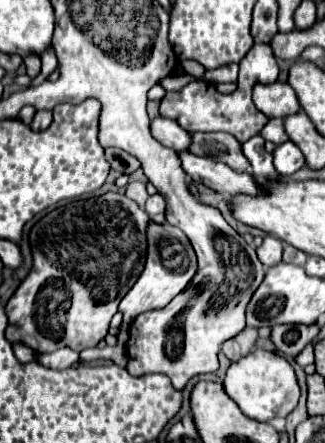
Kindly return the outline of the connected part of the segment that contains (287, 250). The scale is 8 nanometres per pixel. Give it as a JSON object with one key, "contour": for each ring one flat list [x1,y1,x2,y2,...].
{"contour":[[284,245,284,261,302,267,306,261,306,253,302,253,300,249,294,249,292,245]]}

